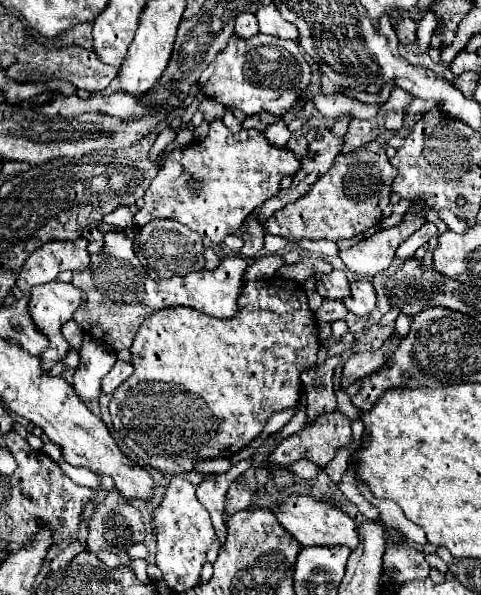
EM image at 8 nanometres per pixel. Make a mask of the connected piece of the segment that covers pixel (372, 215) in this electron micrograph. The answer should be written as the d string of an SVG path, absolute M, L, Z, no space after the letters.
M369 141L367 145L345 155L339 153L331 169L323 177L319 177L319 181L315 181L307 195L299 197L299 201L293 201L291 205L285 205L279 213L273 213L265 221L267 233L285 237L289 241L339 241L361 235L365 229L379 223L393 191L391 185L377 185L377 159L387 161L383 145L379 145L377 141Z

